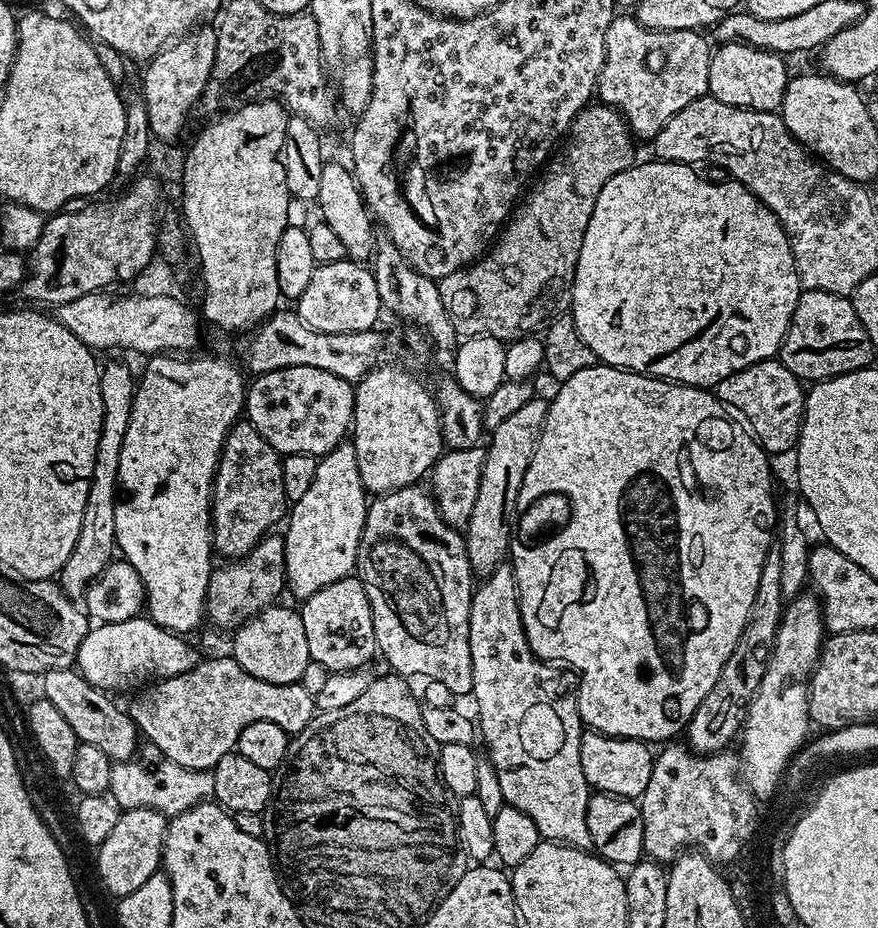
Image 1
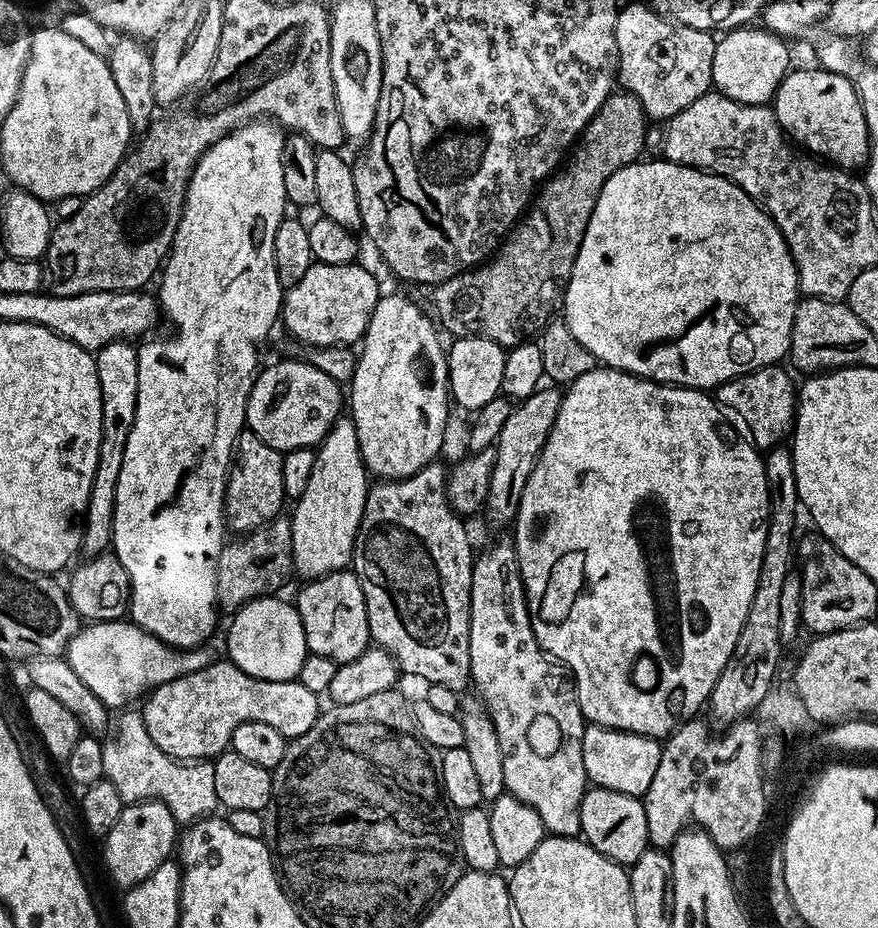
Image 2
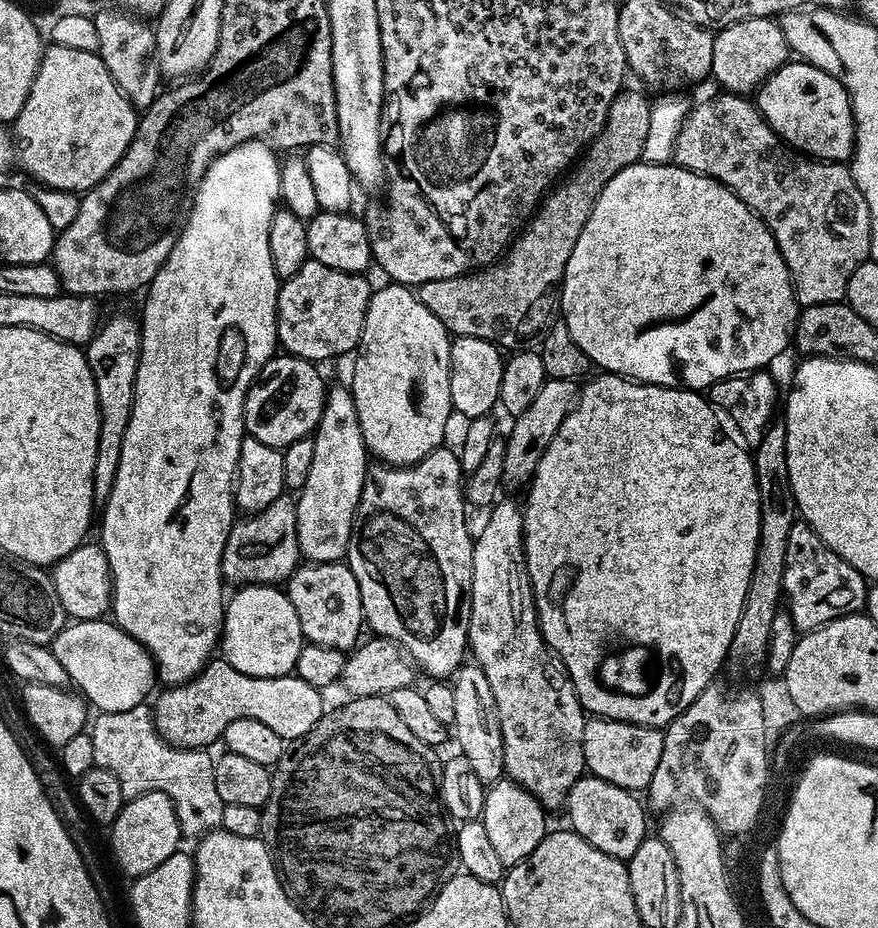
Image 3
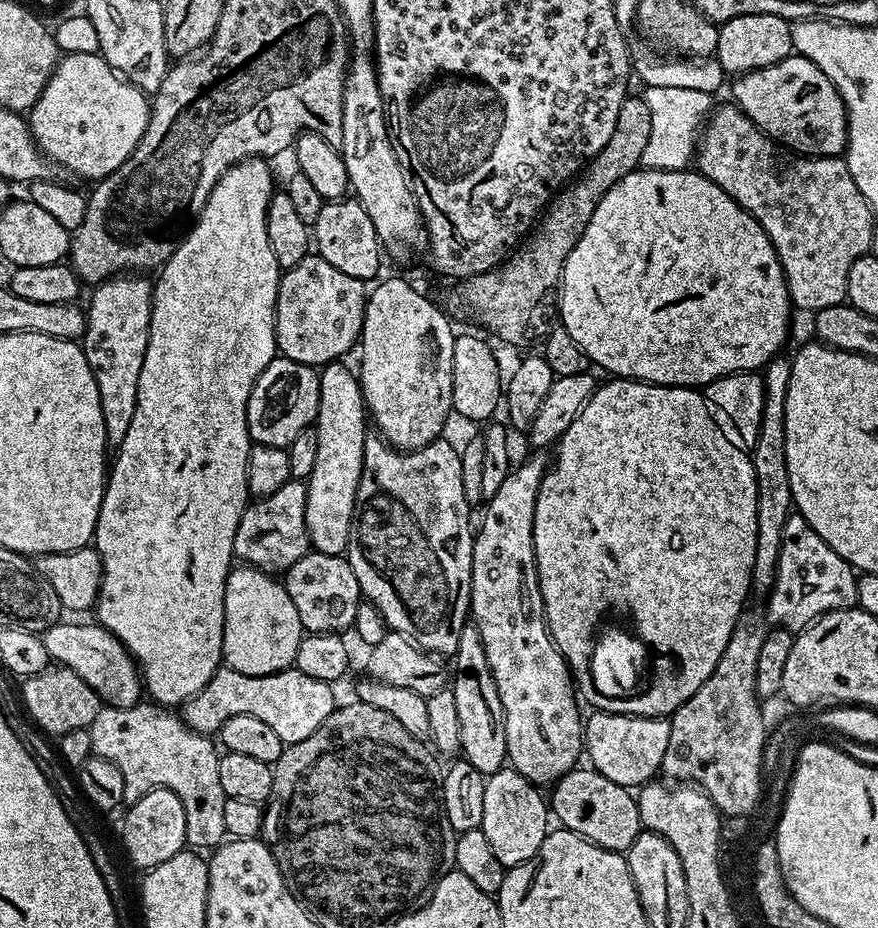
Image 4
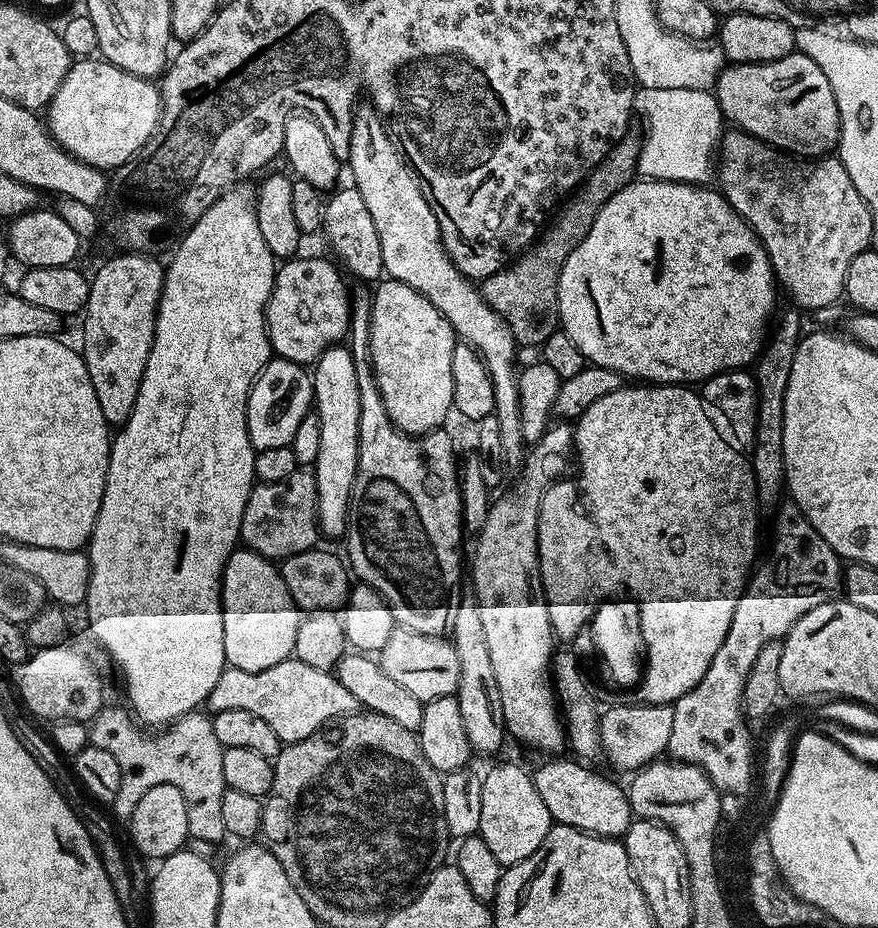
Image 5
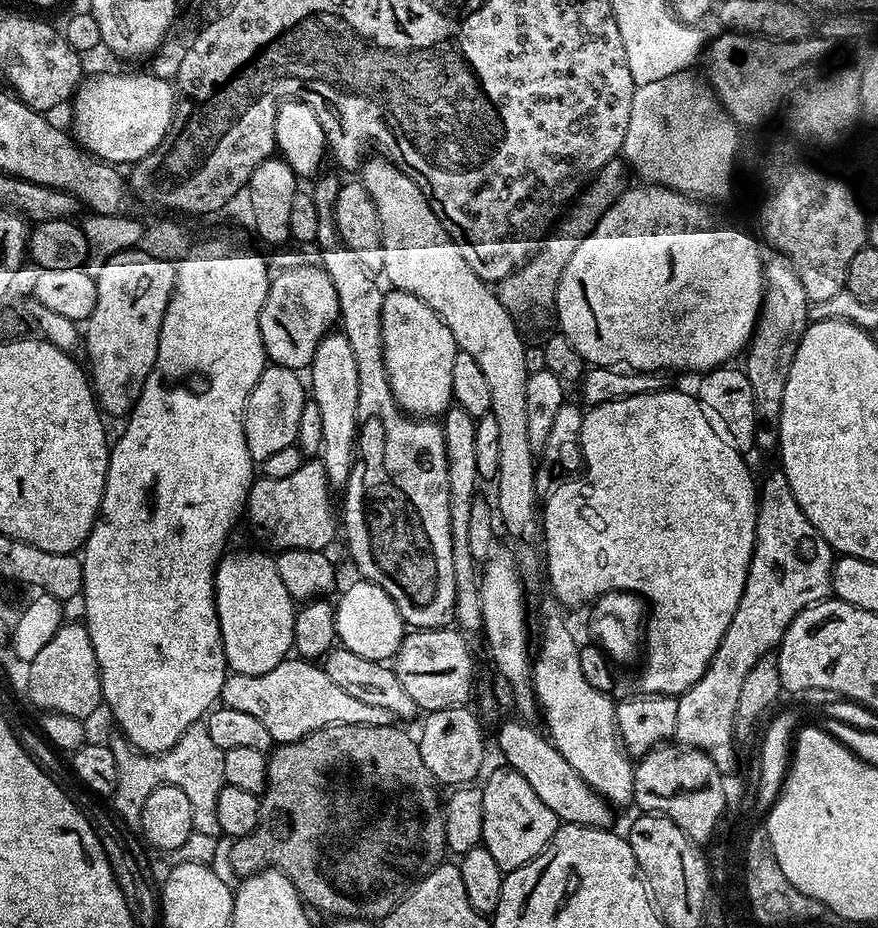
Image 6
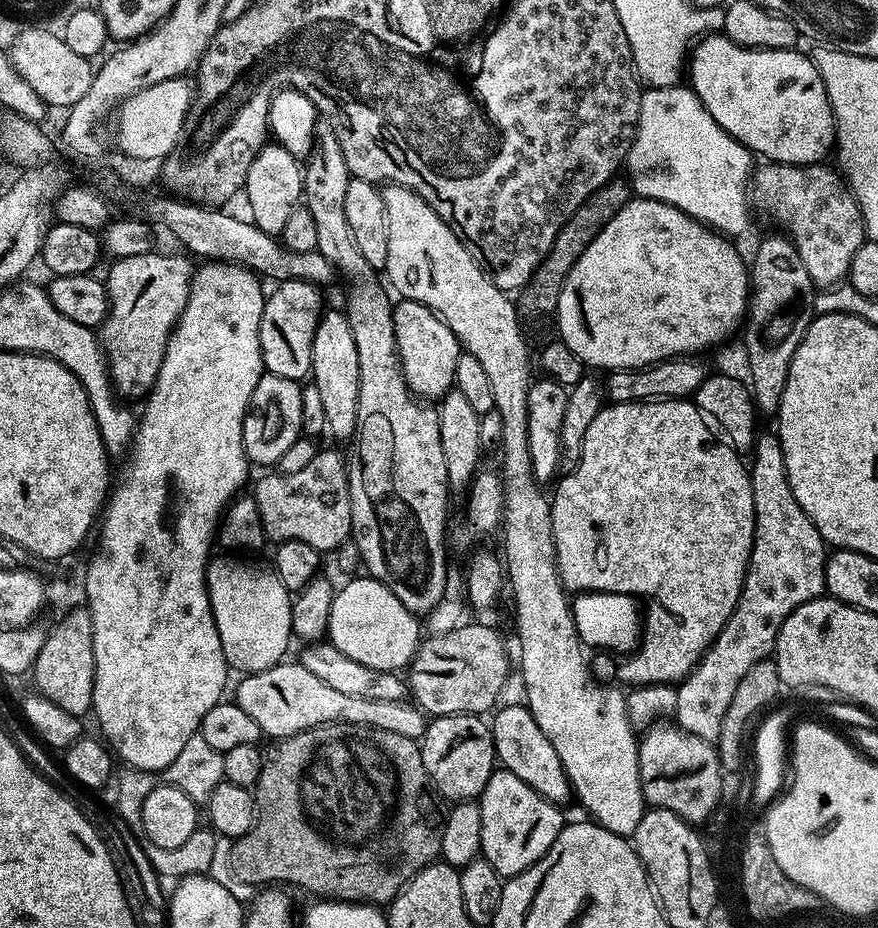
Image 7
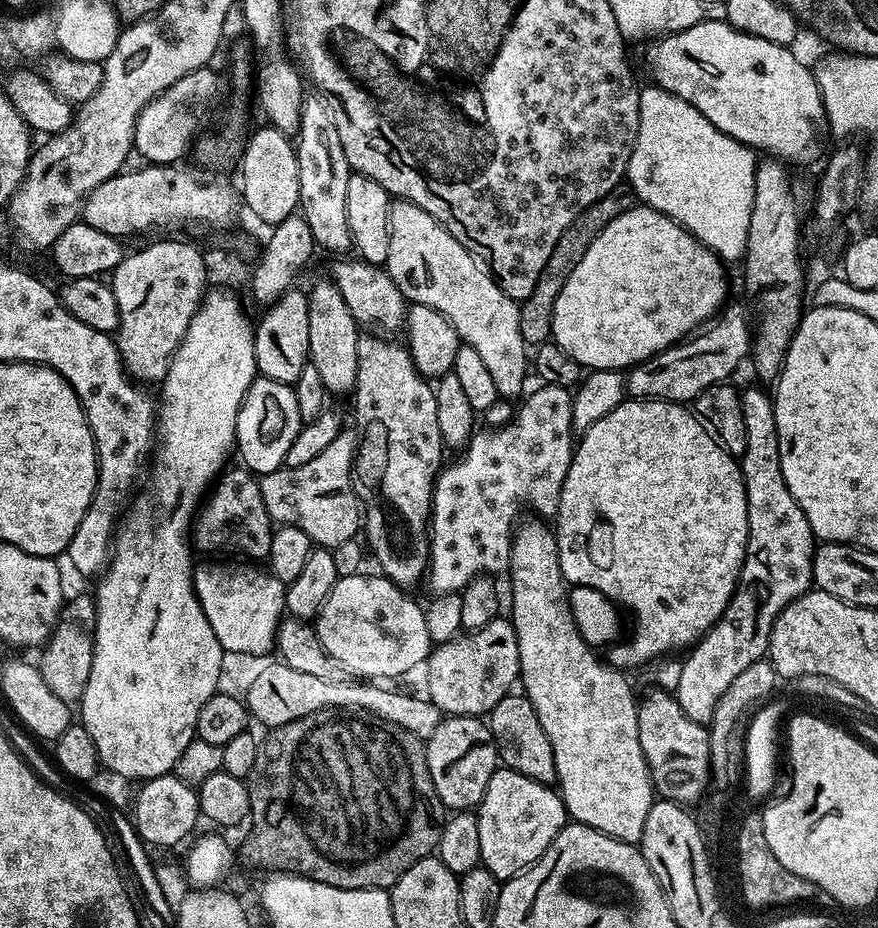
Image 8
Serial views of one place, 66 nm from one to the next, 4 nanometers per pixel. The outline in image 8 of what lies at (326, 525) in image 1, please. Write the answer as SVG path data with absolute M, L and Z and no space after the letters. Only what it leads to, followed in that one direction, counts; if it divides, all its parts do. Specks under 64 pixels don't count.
M325 278L307 293L310 310L310 342L308 358L322 377L322 386L330 394L351 393L356 386L358 370L358 325L350 314L340 291L331 279Z

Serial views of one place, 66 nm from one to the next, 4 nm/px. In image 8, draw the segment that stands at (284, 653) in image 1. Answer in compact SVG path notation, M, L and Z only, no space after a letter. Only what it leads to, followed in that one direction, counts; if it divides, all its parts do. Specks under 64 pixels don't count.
M212 562L195 565L192 581L198 602L225 653L264 656L273 651L276 631L285 615L284 585L271 571L248 562Z

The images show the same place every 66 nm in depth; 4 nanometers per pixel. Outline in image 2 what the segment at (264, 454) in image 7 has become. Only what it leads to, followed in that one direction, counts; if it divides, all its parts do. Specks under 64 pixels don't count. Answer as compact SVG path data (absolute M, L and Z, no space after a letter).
M304 358L261 367L248 395L247 431L258 434L266 446L277 448L282 454L295 448L315 449L333 422L341 419L340 388L341 381L330 378L330 374Z

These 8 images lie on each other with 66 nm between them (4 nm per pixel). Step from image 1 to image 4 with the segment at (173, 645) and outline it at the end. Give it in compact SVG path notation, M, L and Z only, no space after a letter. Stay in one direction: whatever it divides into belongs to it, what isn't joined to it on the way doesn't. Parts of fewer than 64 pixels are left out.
M60 620L42 634L49 659L71 669L91 689L99 694L105 705L114 707L131 707L141 701L144 687L135 661L127 648L112 632L101 627L99 623L80 624Z

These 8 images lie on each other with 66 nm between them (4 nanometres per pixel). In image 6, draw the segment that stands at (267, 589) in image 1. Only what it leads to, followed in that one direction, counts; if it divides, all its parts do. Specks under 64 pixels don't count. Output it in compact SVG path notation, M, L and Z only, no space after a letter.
M308 458L286 478L261 475L253 479L246 505L246 520L248 516L253 534L262 543L269 544L264 545L269 549L297 548L323 552L331 549L332 539L338 536L338 516L332 513L331 494L323 464L319 459Z

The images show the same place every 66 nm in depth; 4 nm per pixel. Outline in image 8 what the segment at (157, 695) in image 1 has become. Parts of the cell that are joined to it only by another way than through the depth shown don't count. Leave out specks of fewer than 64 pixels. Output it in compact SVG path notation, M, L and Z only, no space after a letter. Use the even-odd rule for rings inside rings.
M275 662L264 668L252 680L248 688L246 703L249 713L271 730L286 722L306 718L315 712L325 710L359 710L365 717L375 718L385 724L414 734L414 738L427 742L430 734L438 730L442 713L429 698L407 696L404 692L395 692L392 686L381 686L376 682L351 682L347 679L314 678L314 674L301 674L299 670L290 670L283 662ZM344 680L345 681L344 681ZM352 683L352 684L350 684ZM356 708L361 708L356 709ZM364 711L364 712L363 712Z

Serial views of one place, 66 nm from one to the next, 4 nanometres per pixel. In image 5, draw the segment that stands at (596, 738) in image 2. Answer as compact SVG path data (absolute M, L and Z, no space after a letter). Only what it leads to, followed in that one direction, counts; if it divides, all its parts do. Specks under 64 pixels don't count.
M616 704L600 712L600 742L603 755L620 772L635 774L667 753L670 730L674 726L671 704Z

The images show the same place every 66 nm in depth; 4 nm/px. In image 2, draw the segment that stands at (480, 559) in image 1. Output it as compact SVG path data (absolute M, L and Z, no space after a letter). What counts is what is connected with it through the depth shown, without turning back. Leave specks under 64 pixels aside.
M541 387L530 398L519 401L513 407L510 418L506 418L506 426L502 426L502 434L498 434L494 445L494 474L490 474L490 490L486 503L486 513L488 512L494 523L511 525L515 521L522 490L546 446L546 438L552 432L554 418L558 418L561 395L559 387Z

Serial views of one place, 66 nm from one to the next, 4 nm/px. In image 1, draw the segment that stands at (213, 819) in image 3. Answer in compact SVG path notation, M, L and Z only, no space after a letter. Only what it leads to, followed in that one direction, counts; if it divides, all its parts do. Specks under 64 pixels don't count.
M146 744L139 749L138 755L113 765L109 791L122 810L150 808L171 818L207 801L213 792L213 776L208 770L196 771L179 766L156 747Z

